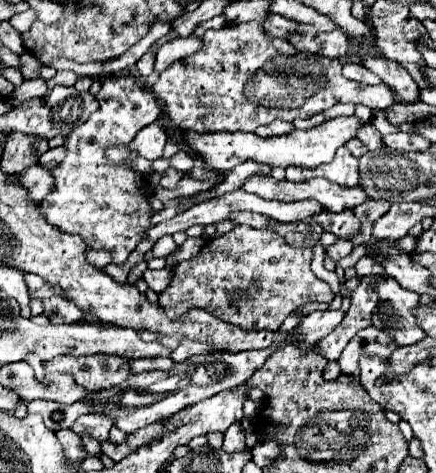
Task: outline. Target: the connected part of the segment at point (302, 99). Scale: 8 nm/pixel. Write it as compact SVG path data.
M233 23L221 29L209 29L203 35L203 49L175 61L167 67L157 83L153 85L155 97L161 101L165 115L175 123L179 129L193 129L197 133L203 131L255 131L259 125L267 125L275 119L281 121L295 121L295 119L309 119L335 103L363 103L371 109L387 109L391 107L393 95L385 83L361 87L357 81L349 81L341 77L341 63L327 61L323 63L317 57L307 57L295 49L279 53L277 47L283 45L283 39L273 39L265 33L261 23Z

